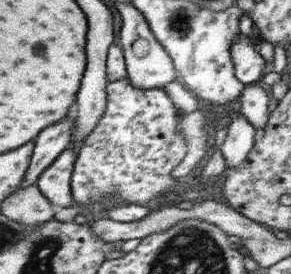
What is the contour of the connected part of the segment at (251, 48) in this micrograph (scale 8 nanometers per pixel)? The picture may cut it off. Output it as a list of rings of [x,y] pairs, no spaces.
[[[239,32],[230,43],[230,60],[234,76],[242,84],[259,83],[263,75],[265,62],[259,55],[257,47],[249,42],[249,37]]]

